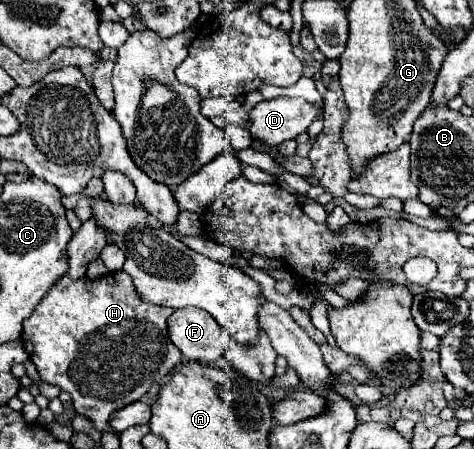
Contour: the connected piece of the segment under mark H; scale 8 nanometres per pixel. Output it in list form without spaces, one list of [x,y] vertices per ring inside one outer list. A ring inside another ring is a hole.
[[[123,270],[109,272],[95,280],[87,276],[77,280],[63,276],[59,286],[55,286],[55,290],[51,290],[51,294],[47,294],[47,298],[43,298],[43,302],[39,302],[39,306],[23,322],[21,338],[41,380],[69,392],[75,412],[91,418],[99,432],[113,432],[107,424],[109,416],[121,406],[139,400],[151,384],[159,384],[171,372],[171,366],[181,362],[177,346],[167,336],[167,318],[171,314],[173,308],[143,302],[131,282],[131,276]]]

